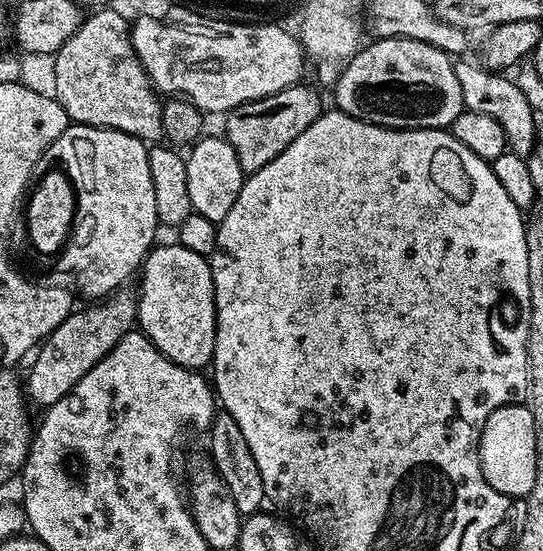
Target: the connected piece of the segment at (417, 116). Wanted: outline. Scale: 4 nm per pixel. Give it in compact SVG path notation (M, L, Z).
M387 36L366 43L360 52L349 59L349 64L341 71L341 77L332 89L337 99L336 107L348 116L359 118L368 124L378 124L384 128L443 128L448 129L455 118L465 108L463 94L459 90L459 78L455 78L454 61L450 53L439 50L427 42L411 38Z

